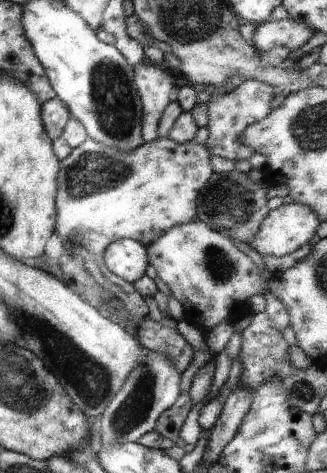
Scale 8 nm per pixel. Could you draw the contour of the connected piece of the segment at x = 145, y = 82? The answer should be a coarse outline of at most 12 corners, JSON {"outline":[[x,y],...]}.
{"outline":[[167,65],[134,66],[143,104],[142,140],[159,124],[178,88]]}

